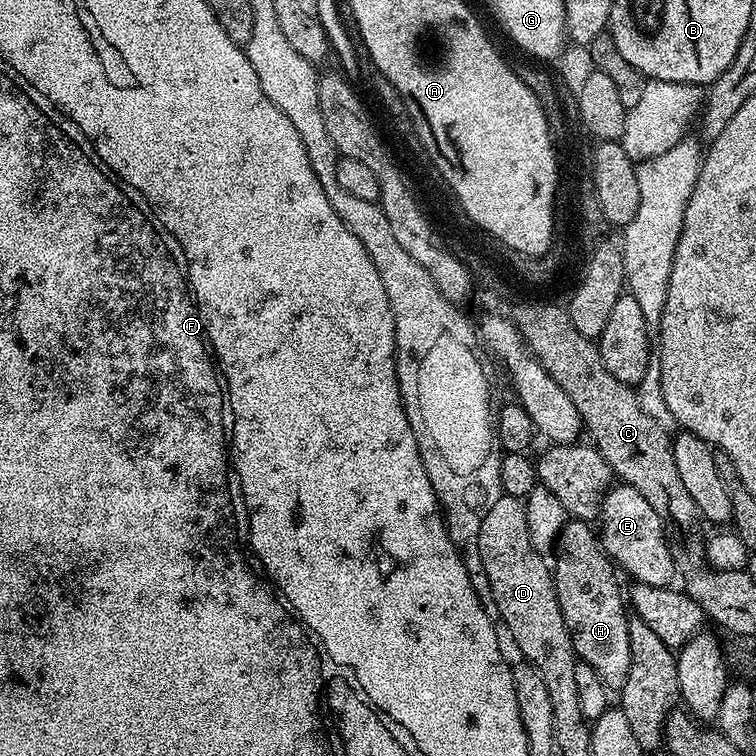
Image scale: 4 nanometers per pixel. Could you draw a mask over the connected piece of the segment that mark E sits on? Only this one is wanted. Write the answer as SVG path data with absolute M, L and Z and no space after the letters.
M620 482L608 489L600 506L598 539L608 559L623 575L625 572L633 576L631 579L635 583L655 588L666 588L673 583L672 575L675 577L678 569L672 560L673 545L668 545L664 531L664 519L654 514L654 506L650 506L634 486Z

